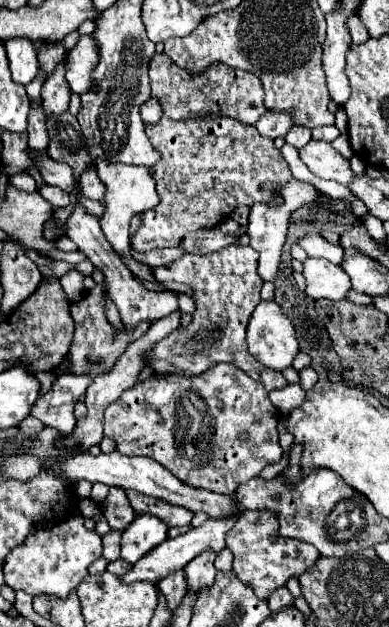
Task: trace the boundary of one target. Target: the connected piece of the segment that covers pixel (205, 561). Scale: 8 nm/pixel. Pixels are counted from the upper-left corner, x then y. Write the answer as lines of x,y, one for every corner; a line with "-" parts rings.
205,551
199,557
195,557
195,561
191,561
191,565
187,565
183,569
183,573
187,577
187,589
191,593
199,595
201,589
213,585
213,579
215,579
215,573
217,573
215,567
213,567
215,557
217,557
215,553

